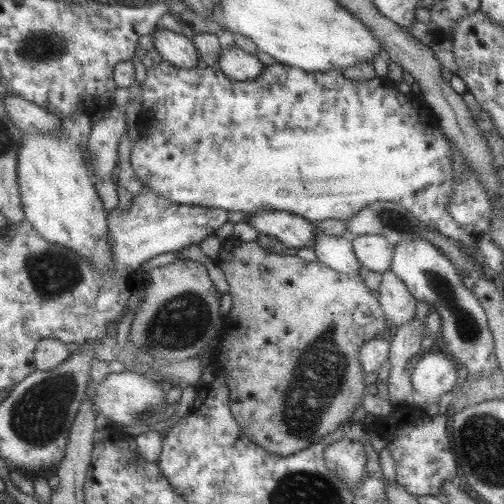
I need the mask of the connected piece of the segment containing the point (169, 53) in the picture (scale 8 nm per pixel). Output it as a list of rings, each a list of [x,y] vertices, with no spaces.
[[[166,28],[154,29],[151,32],[154,48],[160,53],[163,60],[178,68],[194,68],[202,66],[195,44],[186,35],[178,34]]]

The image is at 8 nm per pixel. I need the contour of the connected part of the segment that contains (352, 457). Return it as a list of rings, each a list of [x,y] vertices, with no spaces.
[[[337,440],[323,450],[326,466],[333,470],[347,487],[358,487],[366,476],[367,456],[360,441]]]

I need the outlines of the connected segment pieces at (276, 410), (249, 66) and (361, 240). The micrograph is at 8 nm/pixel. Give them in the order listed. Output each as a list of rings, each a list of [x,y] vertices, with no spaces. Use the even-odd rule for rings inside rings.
[[[231,238],[225,242],[214,262],[226,275],[233,303],[229,313],[224,317],[224,327],[217,338],[219,343],[216,344],[208,361],[215,368],[220,368],[228,378],[229,399],[231,400],[229,405],[234,418],[245,435],[249,436],[253,443],[268,450],[269,453],[276,452],[281,457],[285,457],[303,451],[312,443],[318,442],[323,436],[336,430],[338,425],[352,420],[354,410],[359,406],[360,400],[364,399],[367,392],[362,378],[363,368],[360,360],[360,348],[370,340],[383,338],[388,325],[379,298],[366,286],[364,276],[356,273],[352,276],[342,274],[342,272],[328,268],[318,260],[309,262],[298,256],[290,256],[290,254],[270,254],[257,241],[242,242],[242,240],[236,238]]]
[[[237,45],[221,48],[219,65],[219,69],[228,78],[237,81],[254,80],[265,67],[257,55],[250,54]]]
[[[357,236],[353,241],[353,250],[364,271],[384,274],[392,266],[395,247],[384,236]]]

